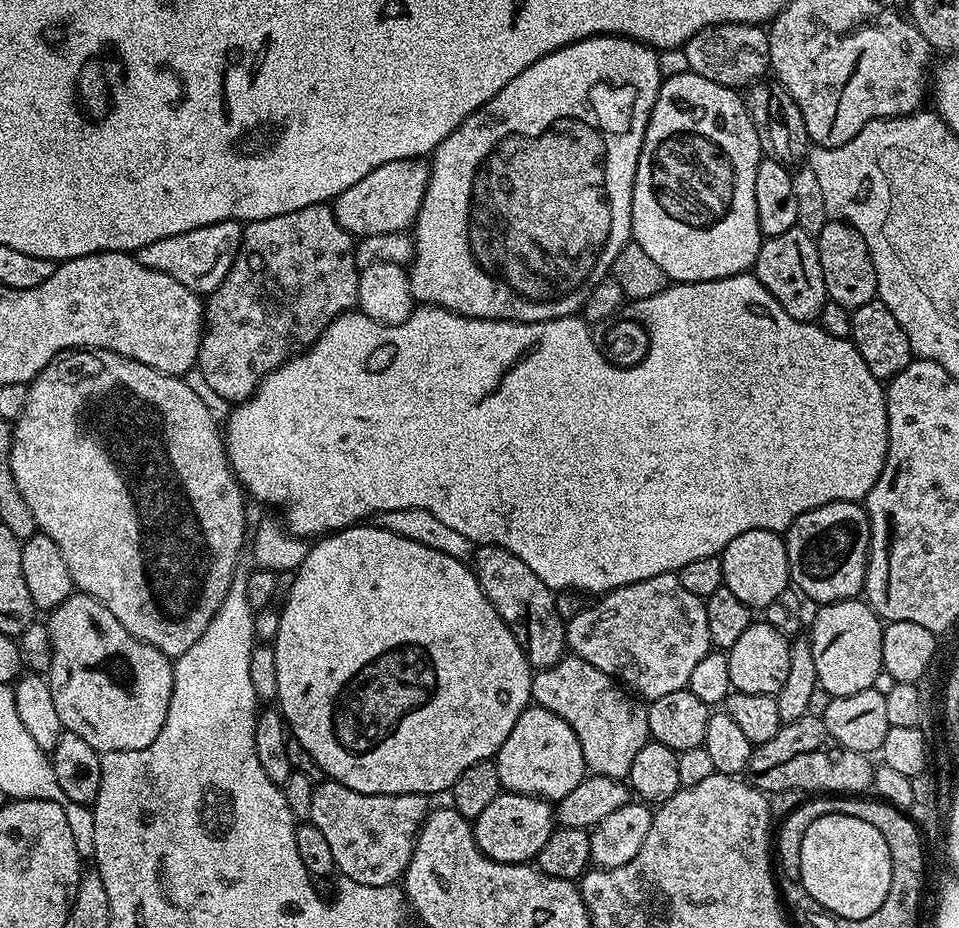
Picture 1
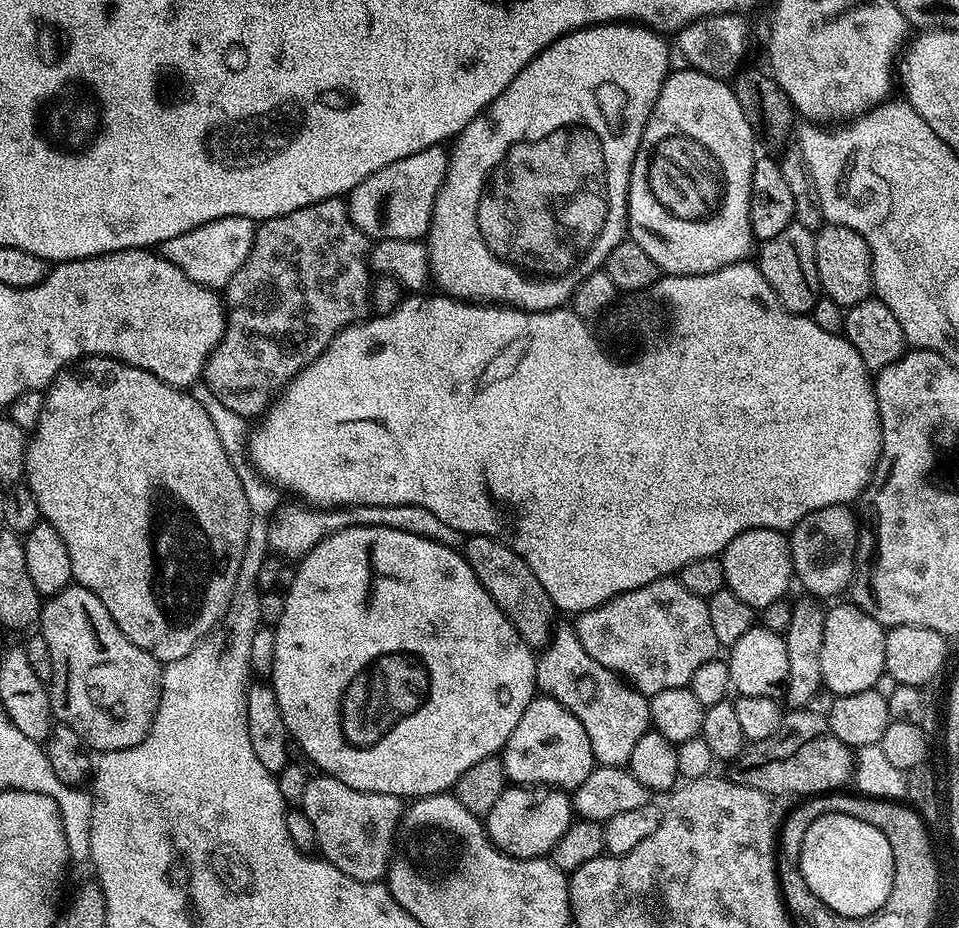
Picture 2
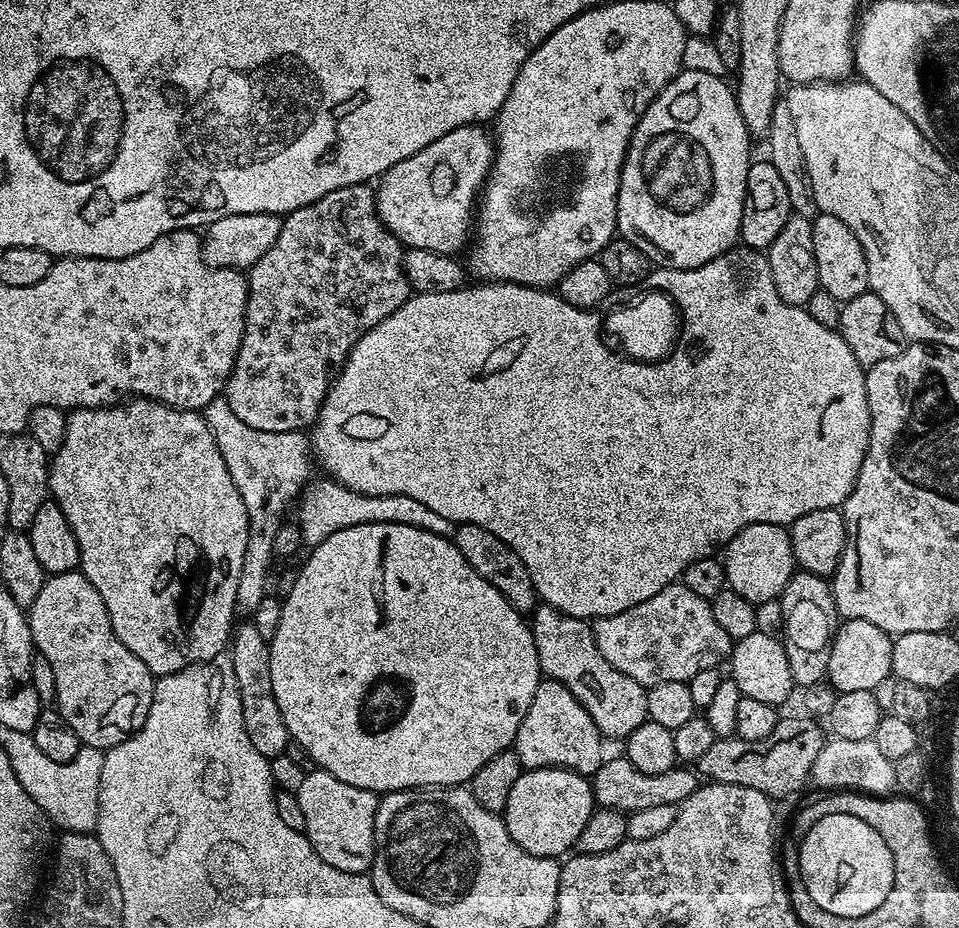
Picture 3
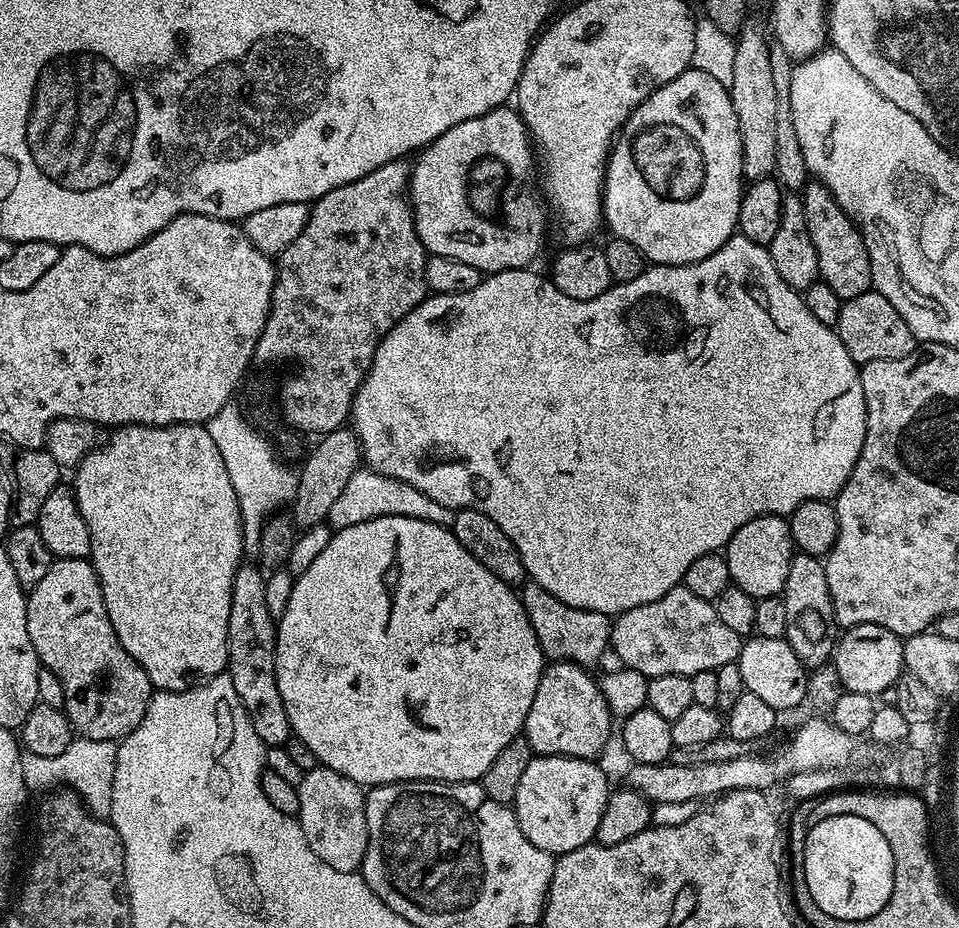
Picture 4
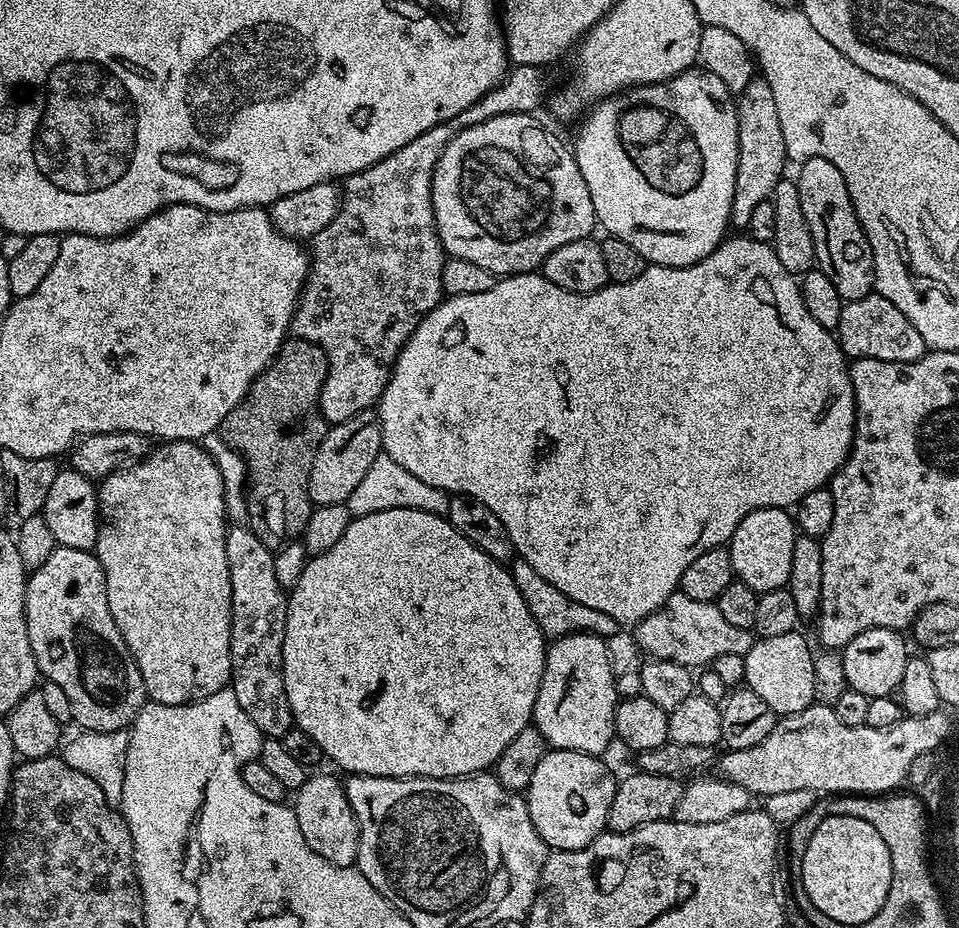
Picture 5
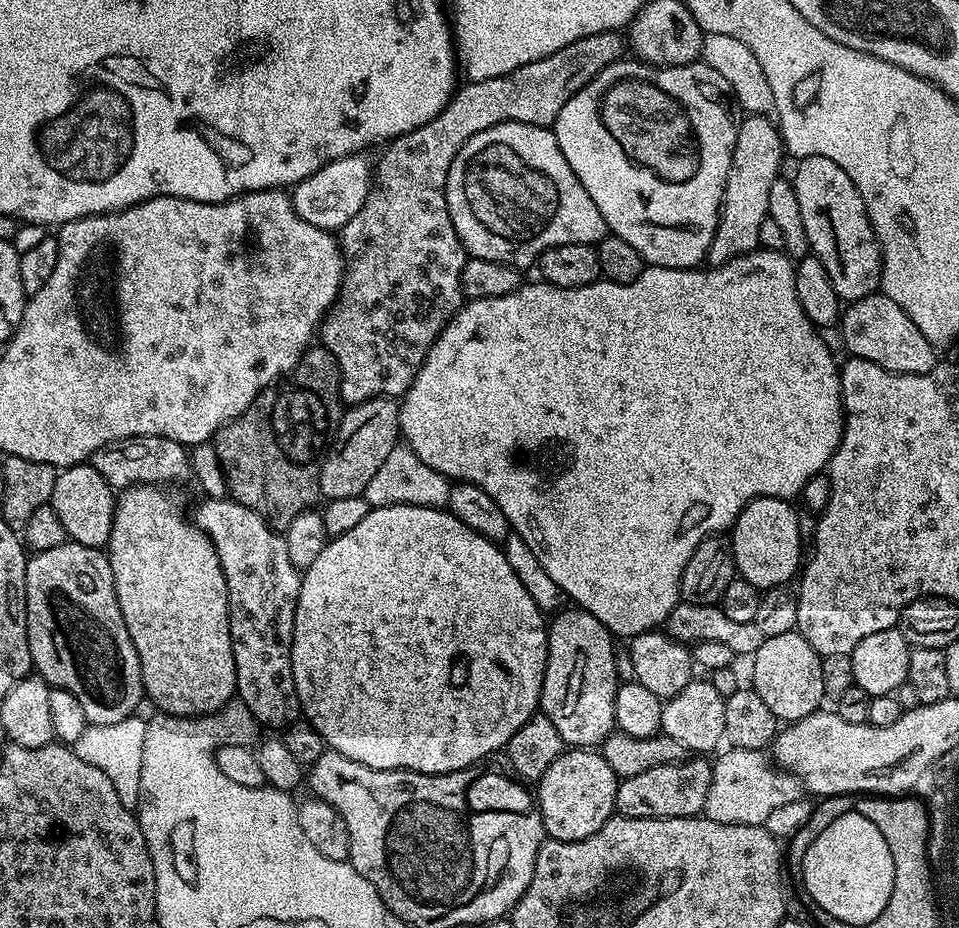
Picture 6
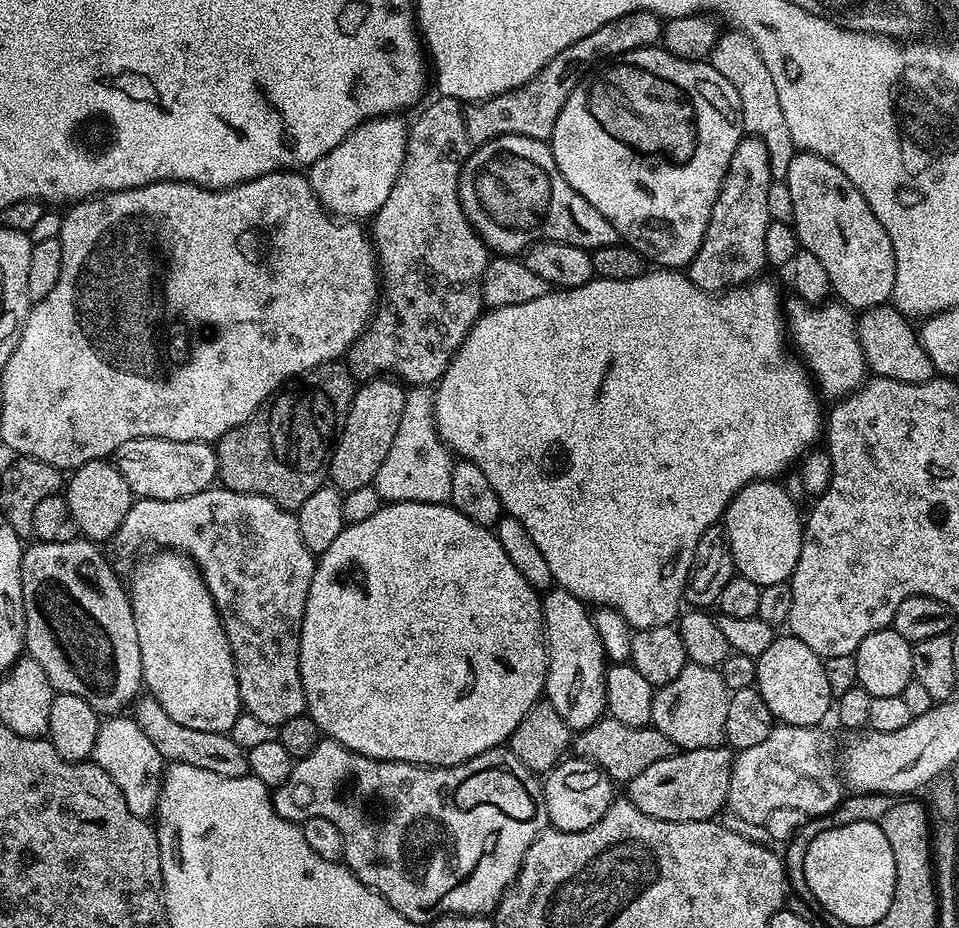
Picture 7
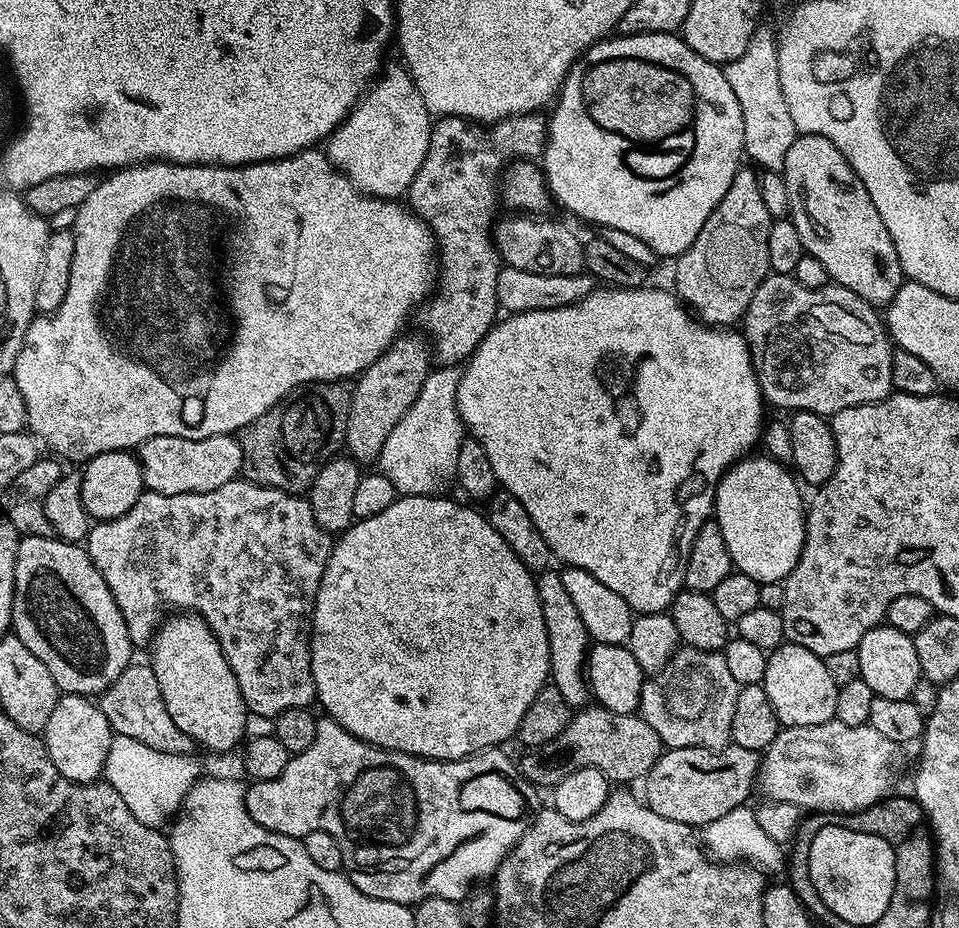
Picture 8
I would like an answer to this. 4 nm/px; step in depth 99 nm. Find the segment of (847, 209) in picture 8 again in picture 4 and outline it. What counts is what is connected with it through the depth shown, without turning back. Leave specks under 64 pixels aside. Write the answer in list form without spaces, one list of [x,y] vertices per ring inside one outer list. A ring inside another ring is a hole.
[[[808,182],[802,189],[802,199],[806,210],[806,226],[810,230],[810,242],[814,242],[814,250],[818,254],[819,279],[840,301],[858,298],[858,294],[866,294],[872,288],[872,271],[870,270],[870,254],[866,250],[866,242],[852,221],[838,206],[834,194],[825,184]]]

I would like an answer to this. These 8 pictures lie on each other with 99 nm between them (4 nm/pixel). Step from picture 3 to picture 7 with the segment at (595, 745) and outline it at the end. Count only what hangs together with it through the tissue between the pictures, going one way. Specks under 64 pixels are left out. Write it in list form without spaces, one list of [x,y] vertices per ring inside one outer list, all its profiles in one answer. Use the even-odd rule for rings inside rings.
[[[553,586],[543,593],[544,638],[548,649],[548,677],[544,680],[546,699],[558,710],[562,722],[573,730],[594,726],[604,715],[606,682],[604,673],[604,640],[587,612],[585,601],[565,588]]]

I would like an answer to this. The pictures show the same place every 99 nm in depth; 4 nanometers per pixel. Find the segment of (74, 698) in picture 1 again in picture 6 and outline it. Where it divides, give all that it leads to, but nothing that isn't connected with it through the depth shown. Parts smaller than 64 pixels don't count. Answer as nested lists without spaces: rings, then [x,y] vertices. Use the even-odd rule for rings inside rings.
[[[65,542],[62,546],[54,546],[54,550],[29,555],[26,618],[33,669],[51,687],[70,690],[82,705],[89,724],[122,722],[122,718],[139,709],[136,707],[145,695],[138,654],[134,650],[134,642],[130,642],[130,630],[126,630],[126,622],[122,622],[118,594],[114,594],[114,574],[107,555],[101,549]]]

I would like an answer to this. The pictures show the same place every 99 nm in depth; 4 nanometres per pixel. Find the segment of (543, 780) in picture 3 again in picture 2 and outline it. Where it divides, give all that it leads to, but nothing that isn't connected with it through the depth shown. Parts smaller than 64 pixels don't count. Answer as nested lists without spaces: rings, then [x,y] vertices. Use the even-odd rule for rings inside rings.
[[[509,786],[482,823],[498,851],[519,860],[538,860],[551,853],[573,819],[572,798],[567,791],[551,786]]]

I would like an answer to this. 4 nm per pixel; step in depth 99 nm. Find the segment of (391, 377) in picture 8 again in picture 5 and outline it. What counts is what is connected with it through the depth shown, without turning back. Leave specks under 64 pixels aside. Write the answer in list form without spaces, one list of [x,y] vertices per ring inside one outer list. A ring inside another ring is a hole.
[[[375,411],[359,412],[354,418],[346,418],[346,422],[331,425],[322,438],[322,446],[318,446],[318,454],[314,454],[314,466],[310,466],[308,493],[313,505],[322,508],[347,505],[374,458],[381,456],[383,446],[380,417]]]

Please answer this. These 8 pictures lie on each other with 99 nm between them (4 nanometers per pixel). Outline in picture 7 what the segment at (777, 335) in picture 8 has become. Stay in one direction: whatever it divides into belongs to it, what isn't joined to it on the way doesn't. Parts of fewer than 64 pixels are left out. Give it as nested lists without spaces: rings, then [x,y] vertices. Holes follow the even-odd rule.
[[[797,298],[789,301],[786,304],[786,328],[790,333],[791,343],[804,367],[808,369],[819,395],[824,398],[843,398],[855,392],[864,383],[870,369],[858,342],[857,317],[853,309],[839,302],[808,304]]]

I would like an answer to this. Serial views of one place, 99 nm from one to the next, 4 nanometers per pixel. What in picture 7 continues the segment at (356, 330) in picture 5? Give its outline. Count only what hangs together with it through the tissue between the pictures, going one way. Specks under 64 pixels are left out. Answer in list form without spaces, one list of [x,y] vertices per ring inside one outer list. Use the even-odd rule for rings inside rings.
[[[631,12],[606,26],[598,26],[594,34],[578,38],[562,54],[556,54],[546,66],[521,88],[498,94],[489,100],[459,100],[437,95],[433,104],[419,109],[420,117],[411,121],[406,142],[406,158],[386,202],[371,217],[370,239],[376,250],[378,272],[382,277],[382,299],[368,321],[368,327],[346,353],[350,371],[357,378],[380,378],[387,374],[408,386],[432,386],[452,364],[452,358],[470,334],[476,320],[485,311],[482,296],[482,274],[490,259],[490,249],[474,230],[460,205],[460,170],[464,163],[488,140],[518,134],[526,138],[551,141],[554,122],[566,106],[566,98],[601,62],[611,61],[630,50],[659,45],[662,20],[655,12]]]

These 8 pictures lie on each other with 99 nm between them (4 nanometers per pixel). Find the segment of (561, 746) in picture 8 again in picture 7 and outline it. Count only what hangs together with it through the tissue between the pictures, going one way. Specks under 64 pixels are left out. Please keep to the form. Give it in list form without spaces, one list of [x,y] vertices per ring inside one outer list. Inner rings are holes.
[[[601,718],[594,726],[579,729],[572,741],[571,751],[577,757],[594,762],[613,782],[627,782],[638,778],[642,770],[654,766],[654,762],[662,762],[662,758],[676,755],[678,749],[666,734],[657,728],[638,726],[622,726],[622,722],[611,718]]]

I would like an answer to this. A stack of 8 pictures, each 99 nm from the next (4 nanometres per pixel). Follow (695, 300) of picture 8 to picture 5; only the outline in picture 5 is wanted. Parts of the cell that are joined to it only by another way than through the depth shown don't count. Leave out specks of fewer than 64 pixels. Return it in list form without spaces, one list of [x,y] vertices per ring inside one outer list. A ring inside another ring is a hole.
[[[753,78],[746,90],[736,100],[738,118],[738,170],[734,178],[734,202],[731,227],[747,229],[750,214],[762,201],[771,197],[774,186],[785,175],[784,164],[789,163],[786,142],[782,138],[782,122],[778,122],[778,106],[774,106],[774,94],[763,78]]]

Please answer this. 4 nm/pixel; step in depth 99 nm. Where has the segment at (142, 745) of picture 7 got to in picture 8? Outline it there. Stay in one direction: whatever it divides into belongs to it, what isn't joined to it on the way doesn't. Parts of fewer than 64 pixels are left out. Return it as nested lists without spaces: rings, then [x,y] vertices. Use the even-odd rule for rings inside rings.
[[[113,735],[110,754],[106,754],[103,779],[122,794],[122,802],[126,802],[130,814],[134,814],[138,822],[163,829],[179,813],[192,785],[201,779],[202,772],[192,759],[191,755],[168,754],[142,746],[142,742],[134,742],[134,738]]]

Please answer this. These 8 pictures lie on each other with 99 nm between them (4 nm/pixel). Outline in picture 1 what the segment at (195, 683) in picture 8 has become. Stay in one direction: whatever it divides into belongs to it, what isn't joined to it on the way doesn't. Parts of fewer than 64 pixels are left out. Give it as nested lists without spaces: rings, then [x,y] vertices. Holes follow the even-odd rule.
[[[61,352],[31,380],[27,389],[28,397],[22,414],[12,424],[10,470],[14,474],[18,494],[26,498],[26,506],[30,506],[30,514],[34,514],[37,529],[43,535],[54,538],[58,550],[62,550],[62,558],[66,558],[66,566],[70,566],[70,578],[77,593],[94,598],[106,606],[106,610],[110,610],[110,614],[114,614],[114,618],[118,618],[118,622],[122,622],[122,626],[126,626],[134,638],[162,650],[162,654],[169,658],[181,656],[190,650],[190,646],[194,646],[194,642],[198,642],[198,638],[202,638],[206,626],[210,626],[210,618],[214,618],[218,606],[222,606],[222,598],[226,598],[237,575],[236,563],[240,560],[240,551],[246,548],[246,494],[228,464],[228,453],[217,417],[210,414],[202,398],[198,398],[198,394],[194,394],[194,390],[190,390],[181,377],[159,372],[117,352]]]

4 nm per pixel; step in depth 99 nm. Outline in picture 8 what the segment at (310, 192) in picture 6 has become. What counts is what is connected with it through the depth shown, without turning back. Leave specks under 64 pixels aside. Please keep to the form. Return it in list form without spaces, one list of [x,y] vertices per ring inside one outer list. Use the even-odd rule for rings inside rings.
[[[397,62],[387,68],[388,65],[373,79],[370,87],[348,113],[348,117],[327,137],[326,155],[332,167],[337,168],[358,191],[368,196],[381,196],[384,200],[396,200],[407,193],[410,182],[414,182],[418,170],[422,170],[422,162],[426,162],[434,117],[426,102],[422,102],[422,94],[418,94],[416,83],[407,67]]]

